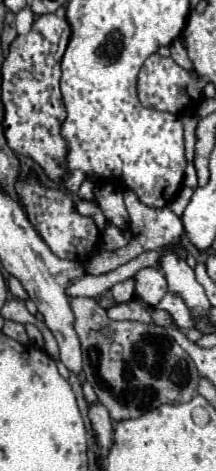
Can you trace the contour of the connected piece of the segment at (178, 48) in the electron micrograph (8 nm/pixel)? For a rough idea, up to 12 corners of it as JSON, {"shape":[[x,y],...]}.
{"shape":[[179,39],[171,44],[170,56],[180,67],[192,69],[187,50]]}

